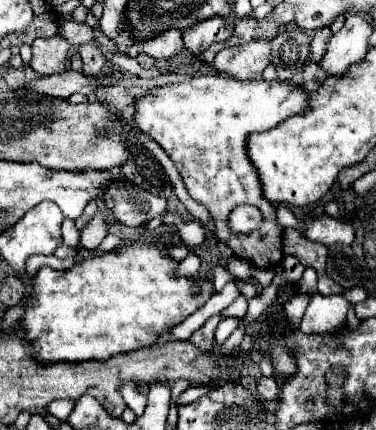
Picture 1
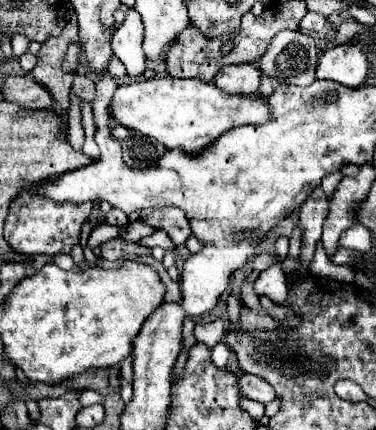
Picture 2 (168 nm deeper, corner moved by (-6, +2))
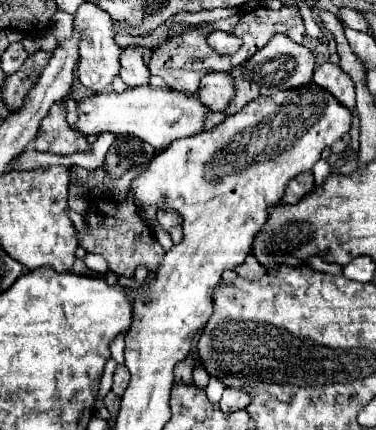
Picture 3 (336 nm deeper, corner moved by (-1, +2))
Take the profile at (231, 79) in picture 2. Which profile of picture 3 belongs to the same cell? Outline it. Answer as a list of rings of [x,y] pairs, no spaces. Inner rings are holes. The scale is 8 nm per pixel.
[[[222,72],[206,74],[200,82],[198,98],[212,112],[220,112],[230,104],[230,100],[234,100],[234,80],[230,80],[230,74]]]

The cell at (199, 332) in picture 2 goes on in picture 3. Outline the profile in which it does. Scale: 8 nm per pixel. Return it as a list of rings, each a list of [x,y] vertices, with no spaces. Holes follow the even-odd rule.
[[[198,363],[194,367],[193,378],[194,378],[194,383],[196,384],[196,386],[198,386],[199,388],[204,388],[204,389],[207,386],[210,379],[209,374],[207,373],[207,371],[205,370],[205,368],[203,367],[201,363]]]

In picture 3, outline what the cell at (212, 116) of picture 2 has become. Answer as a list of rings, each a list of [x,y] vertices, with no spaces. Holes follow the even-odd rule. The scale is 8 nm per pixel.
[[[150,84],[138,88],[126,88],[122,94],[108,90],[102,94],[94,94],[86,100],[78,102],[80,118],[78,118],[78,132],[88,134],[132,134],[156,150],[166,148],[170,142],[178,138],[194,136],[196,132],[204,130],[204,120],[210,110],[198,100],[198,94],[178,92],[172,88],[154,88]]]

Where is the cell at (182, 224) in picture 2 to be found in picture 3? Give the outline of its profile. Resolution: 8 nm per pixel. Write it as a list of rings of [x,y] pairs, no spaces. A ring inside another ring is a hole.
[[[160,210],[160,212],[156,214],[156,220],[158,220],[158,224],[160,224],[166,232],[170,232],[170,230],[176,228],[176,226],[182,226],[182,216],[178,216],[178,214],[172,212],[172,210]]]

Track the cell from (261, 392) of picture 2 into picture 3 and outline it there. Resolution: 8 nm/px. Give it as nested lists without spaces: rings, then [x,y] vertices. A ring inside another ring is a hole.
[[[226,388],[220,400],[222,412],[232,412],[238,408],[246,408],[250,404],[250,394],[244,392],[242,388]]]

